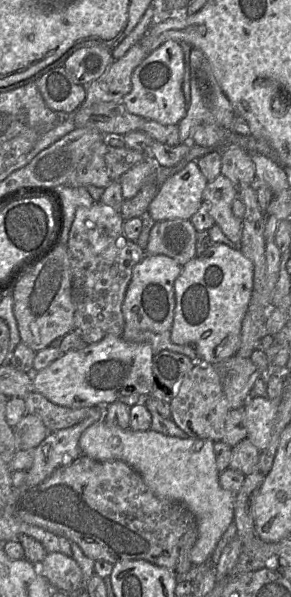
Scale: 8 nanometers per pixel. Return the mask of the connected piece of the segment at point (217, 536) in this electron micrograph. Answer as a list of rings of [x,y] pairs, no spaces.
[[[104,420],[90,425],[81,434],[79,447],[82,455],[96,461],[121,460],[136,470],[143,478],[148,488],[159,498],[184,505],[195,517],[198,538],[190,551],[190,561],[193,565],[200,565],[208,561],[229,525],[234,521],[236,495],[221,487],[219,470],[216,466],[214,441],[199,438],[178,438],[158,433],[152,429],[146,431],[132,431],[122,429],[116,425],[107,424]]]

